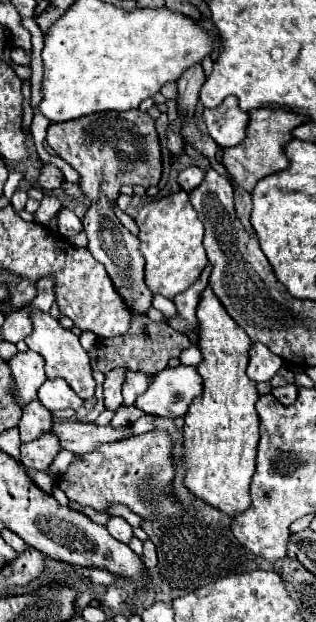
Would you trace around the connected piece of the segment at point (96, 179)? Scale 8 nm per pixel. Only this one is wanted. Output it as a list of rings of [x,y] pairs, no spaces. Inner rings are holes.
[[[138,108],[126,112],[98,112],[66,124],[50,124],[46,142],[80,174],[78,186],[90,200],[90,208],[82,220],[88,236],[88,250],[104,264],[126,306],[134,314],[146,314],[152,306],[152,292],[144,284],[144,256],[138,252],[138,238],[116,218],[114,202],[120,196],[120,188],[126,184],[144,184],[148,188],[156,186],[160,180],[162,160],[154,120]]]

